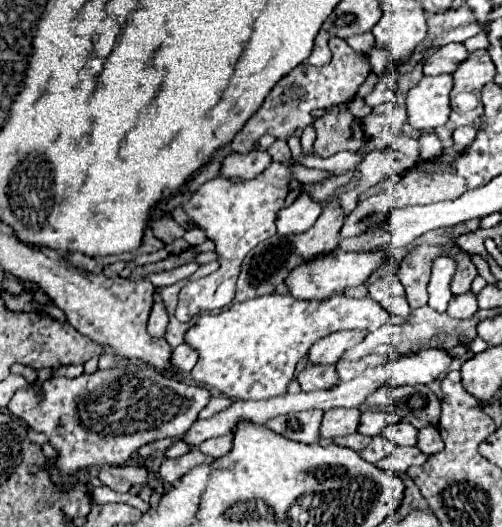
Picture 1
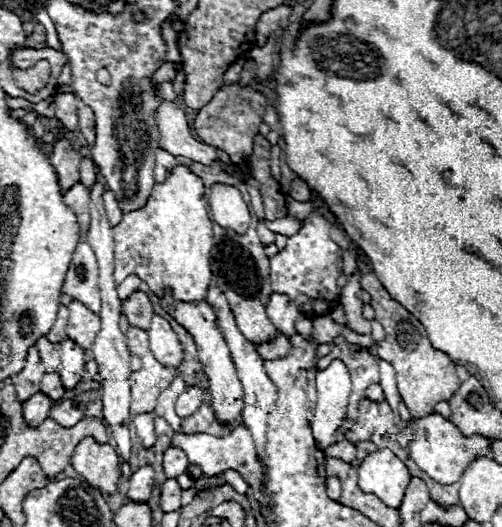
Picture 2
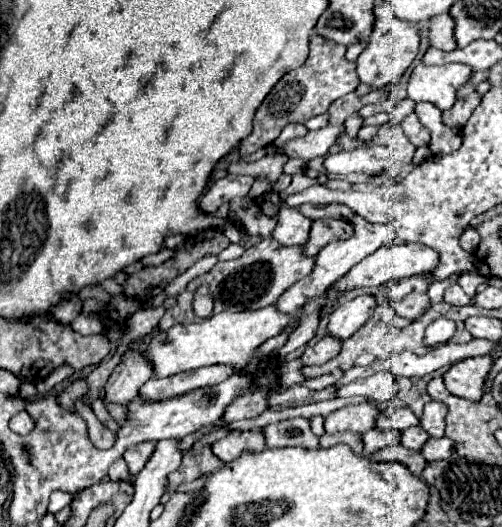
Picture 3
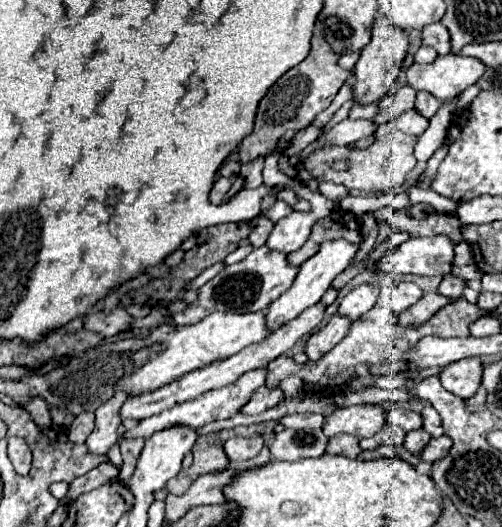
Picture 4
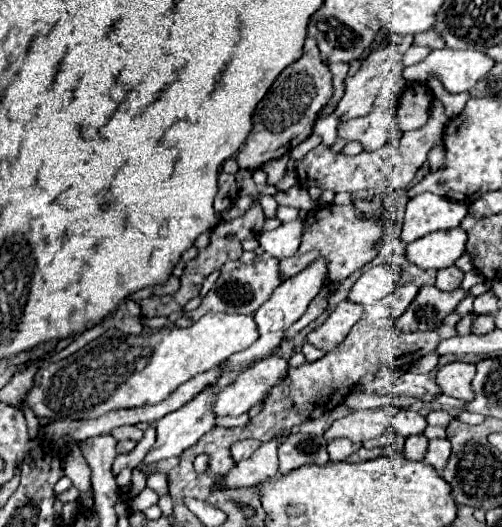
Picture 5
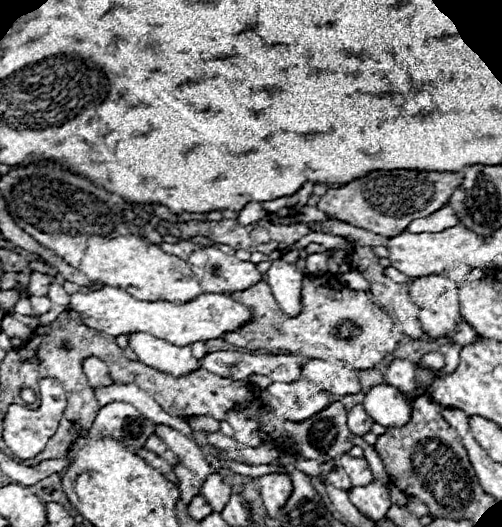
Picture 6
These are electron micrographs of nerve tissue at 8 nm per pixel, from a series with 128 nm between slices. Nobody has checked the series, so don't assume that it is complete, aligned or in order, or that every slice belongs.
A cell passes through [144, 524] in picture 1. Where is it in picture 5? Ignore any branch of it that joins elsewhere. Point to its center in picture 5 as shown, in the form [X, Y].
[320, 512]

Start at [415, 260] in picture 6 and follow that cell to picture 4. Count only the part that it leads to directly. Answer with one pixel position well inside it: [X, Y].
[379, 65]

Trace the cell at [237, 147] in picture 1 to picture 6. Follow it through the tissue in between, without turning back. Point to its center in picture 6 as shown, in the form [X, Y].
[384, 203]

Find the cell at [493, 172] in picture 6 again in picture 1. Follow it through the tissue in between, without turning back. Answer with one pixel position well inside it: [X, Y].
[358, 13]

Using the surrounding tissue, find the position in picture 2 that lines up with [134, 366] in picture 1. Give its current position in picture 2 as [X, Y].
[173, 129]

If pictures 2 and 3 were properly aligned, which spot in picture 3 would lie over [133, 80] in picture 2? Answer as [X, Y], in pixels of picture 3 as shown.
[94, 415]

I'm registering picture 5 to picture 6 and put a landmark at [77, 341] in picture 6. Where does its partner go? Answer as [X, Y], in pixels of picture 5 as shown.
[209, 449]

